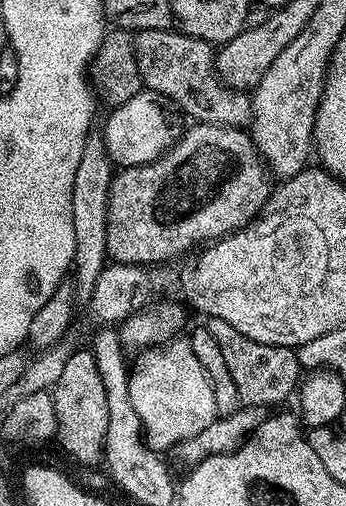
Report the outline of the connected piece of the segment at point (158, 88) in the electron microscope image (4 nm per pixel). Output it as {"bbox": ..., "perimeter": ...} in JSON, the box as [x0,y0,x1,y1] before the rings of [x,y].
{"bbox":[133,29,252,128],"perimeter":[[[148,29],[137,32],[133,36],[134,52],[136,53],[136,65],[140,65],[140,77],[145,90],[155,91],[164,97],[171,99],[182,112],[183,116],[199,123],[215,123],[225,127],[245,128],[252,118],[252,99],[249,94],[241,91],[233,91],[223,83],[214,67],[215,48],[202,39],[191,35],[183,35],[177,30],[161,31],[160,29]]]}

